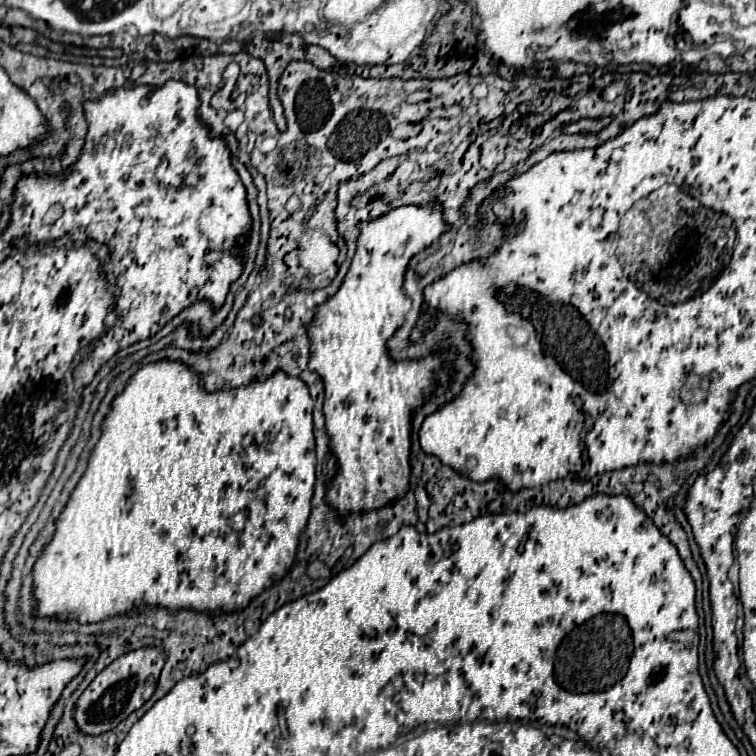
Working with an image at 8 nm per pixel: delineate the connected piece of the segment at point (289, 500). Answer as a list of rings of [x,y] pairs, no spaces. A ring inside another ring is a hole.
[[[160,359],[140,367],[130,377],[124,391],[114,397],[108,415],[100,423],[102,435],[96,447],[92,449],[92,455],[88,459],[88,469],[80,477],[74,491],[70,493],[64,511],[54,521],[56,537],[42,549],[42,553],[34,563],[32,579],[34,579],[36,617],[50,617],[50,619],[78,621],[78,623],[100,623],[108,617],[138,611],[142,605],[158,605],[168,611],[192,609],[208,615],[242,611],[250,603],[250,599],[258,597],[264,589],[280,581],[296,563],[298,537],[310,517],[310,501],[316,483],[316,441],[312,431],[314,399],[310,397],[306,383],[298,377],[286,375],[284,371],[276,371],[264,381],[254,379],[250,385],[242,385],[230,391],[210,393],[200,385],[200,379],[202,375],[198,375],[190,365],[184,365],[180,361]],[[96,529],[100,529],[102,537],[106,539],[102,541],[96,539]],[[228,529],[232,531],[232,537],[224,537]]]

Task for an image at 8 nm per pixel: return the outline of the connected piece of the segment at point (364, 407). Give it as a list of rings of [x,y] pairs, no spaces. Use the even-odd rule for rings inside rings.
[[[438,201],[428,205],[398,207],[386,213],[384,217],[360,223],[358,249],[352,259],[350,271],[338,293],[318,307],[314,323],[310,325],[310,369],[314,369],[324,381],[326,433],[330,437],[332,453],[338,457],[338,475],[330,485],[326,501],[332,507],[336,507],[340,515],[348,515],[352,511],[378,509],[406,493],[410,479],[408,459],[412,411],[430,397],[436,381],[448,383],[446,373],[440,373],[434,361],[400,361],[398,365],[390,361],[384,347],[386,339],[390,339],[394,331],[404,323],[404,315],[412,307],[410,299],[402,291],[408,261],[426,245],[434,243],[446,229],[448,225],[442,219],[442,207]]]

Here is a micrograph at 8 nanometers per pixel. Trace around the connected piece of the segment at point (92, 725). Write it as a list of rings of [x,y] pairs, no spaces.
[[[142,647],[112,661],[96,679],[86,687],[74,705],[74,721],[84,735],[102,735],[116,729],[132,711],[140,709],[154,693],[160,671],[164,665],[164,651],[160,647]]]

